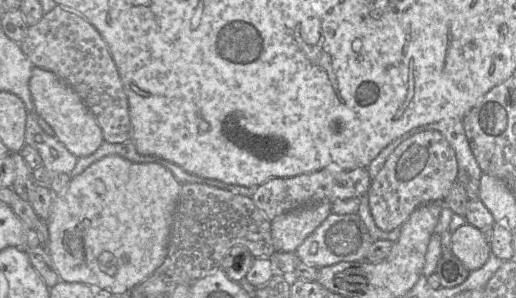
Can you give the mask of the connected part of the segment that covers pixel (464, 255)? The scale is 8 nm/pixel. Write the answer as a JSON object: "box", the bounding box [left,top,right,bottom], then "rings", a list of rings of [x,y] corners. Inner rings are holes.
{"box":[452,222,491,271],"rings":[[[467,222],[452,233],[452,251],[469,271],[482,267],[491,253],[481,230]]]}

